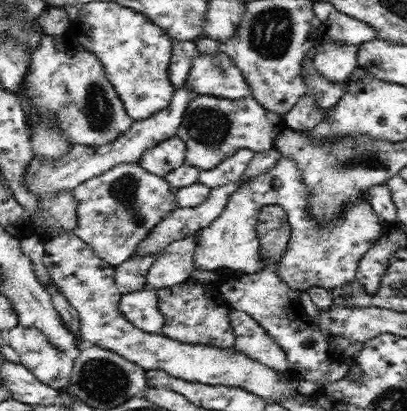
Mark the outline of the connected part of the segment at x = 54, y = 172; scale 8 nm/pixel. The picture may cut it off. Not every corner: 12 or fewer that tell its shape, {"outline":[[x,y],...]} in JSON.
{"outline":[[185,87],[170,103],[100,145],[75,143],[63,161],[30,163],[40,197],[75,188],[177,135]]}

